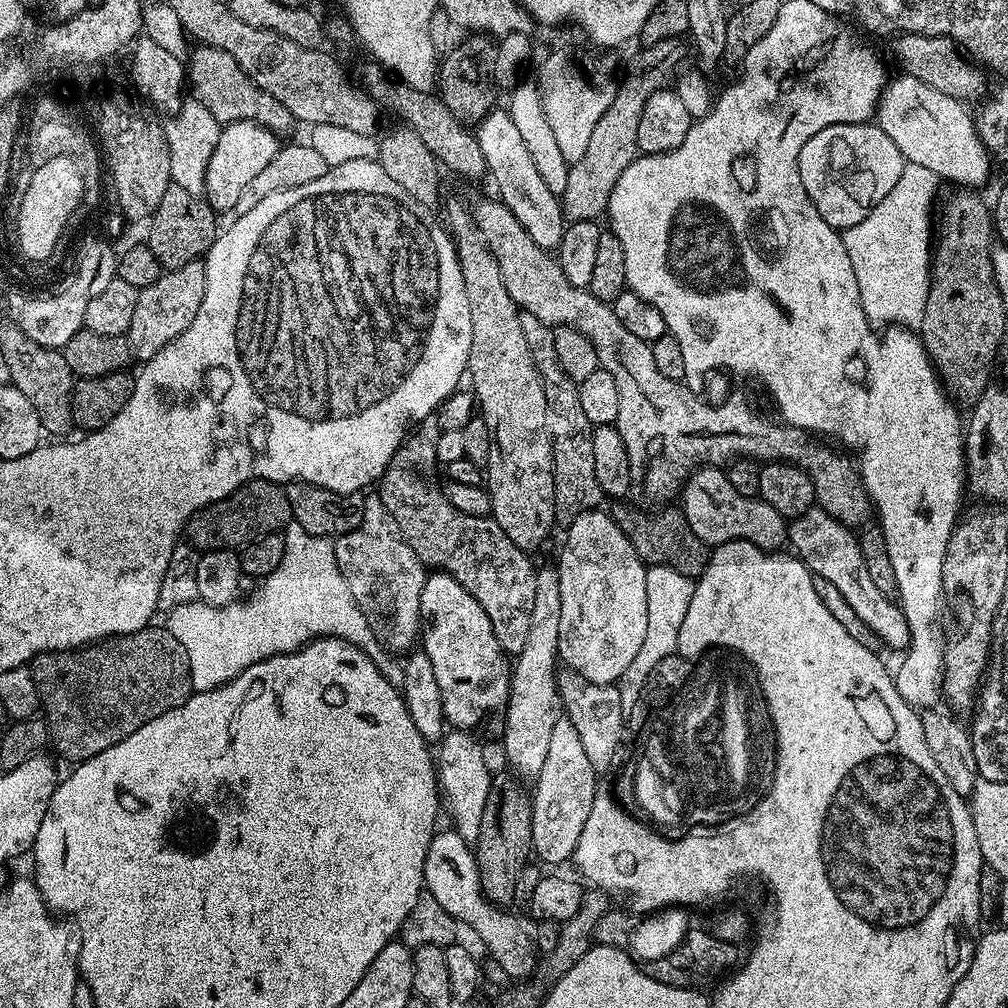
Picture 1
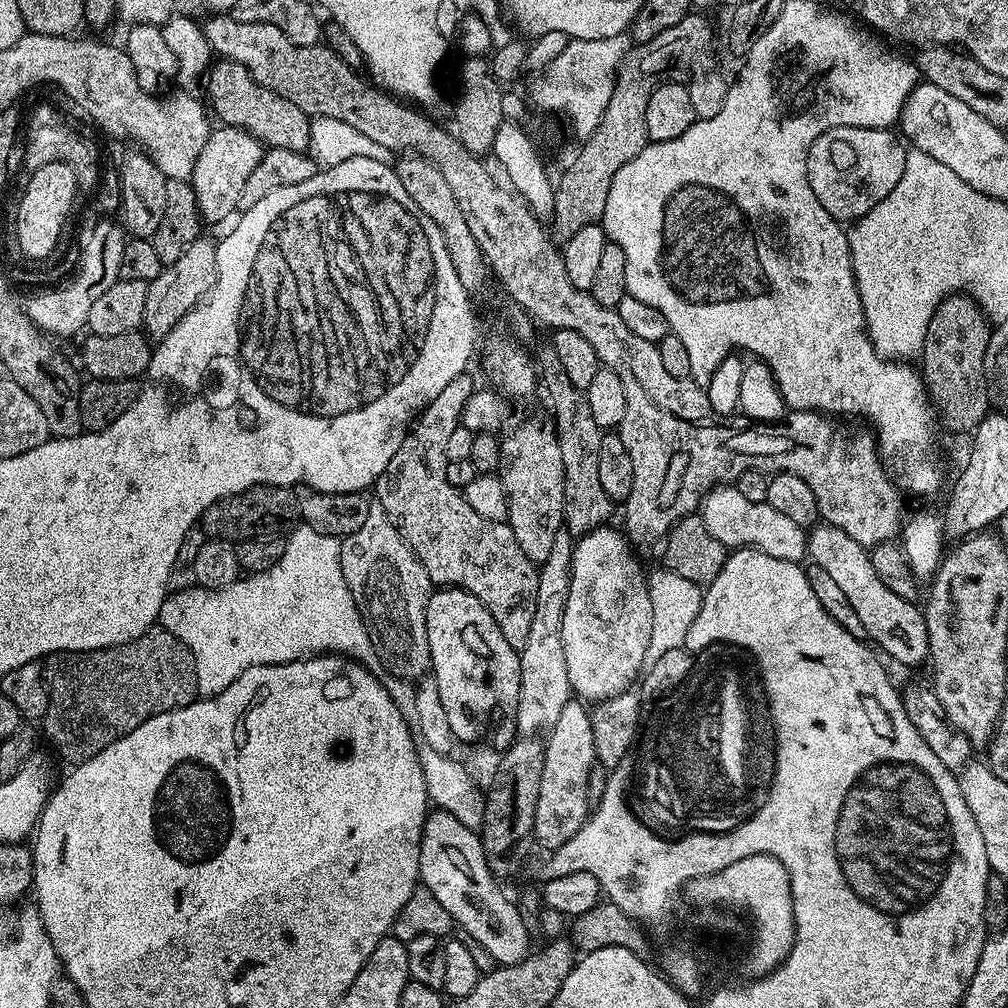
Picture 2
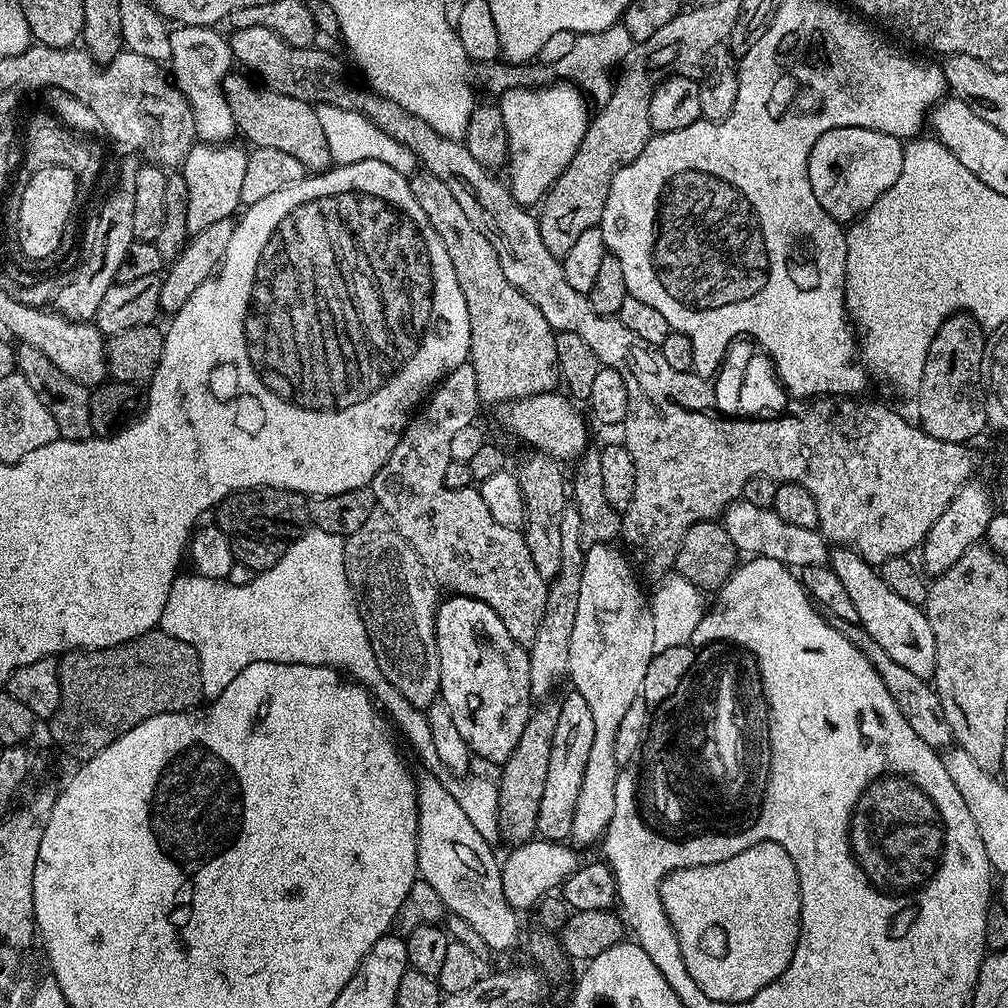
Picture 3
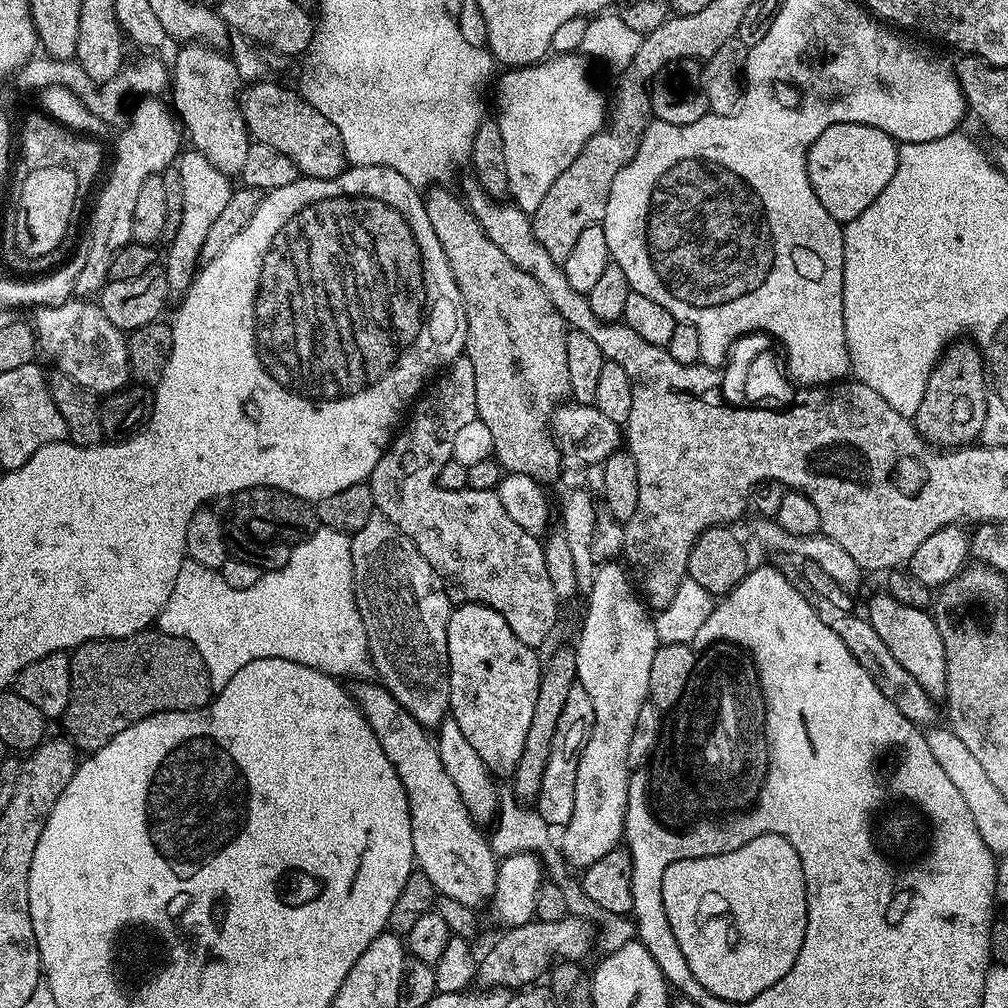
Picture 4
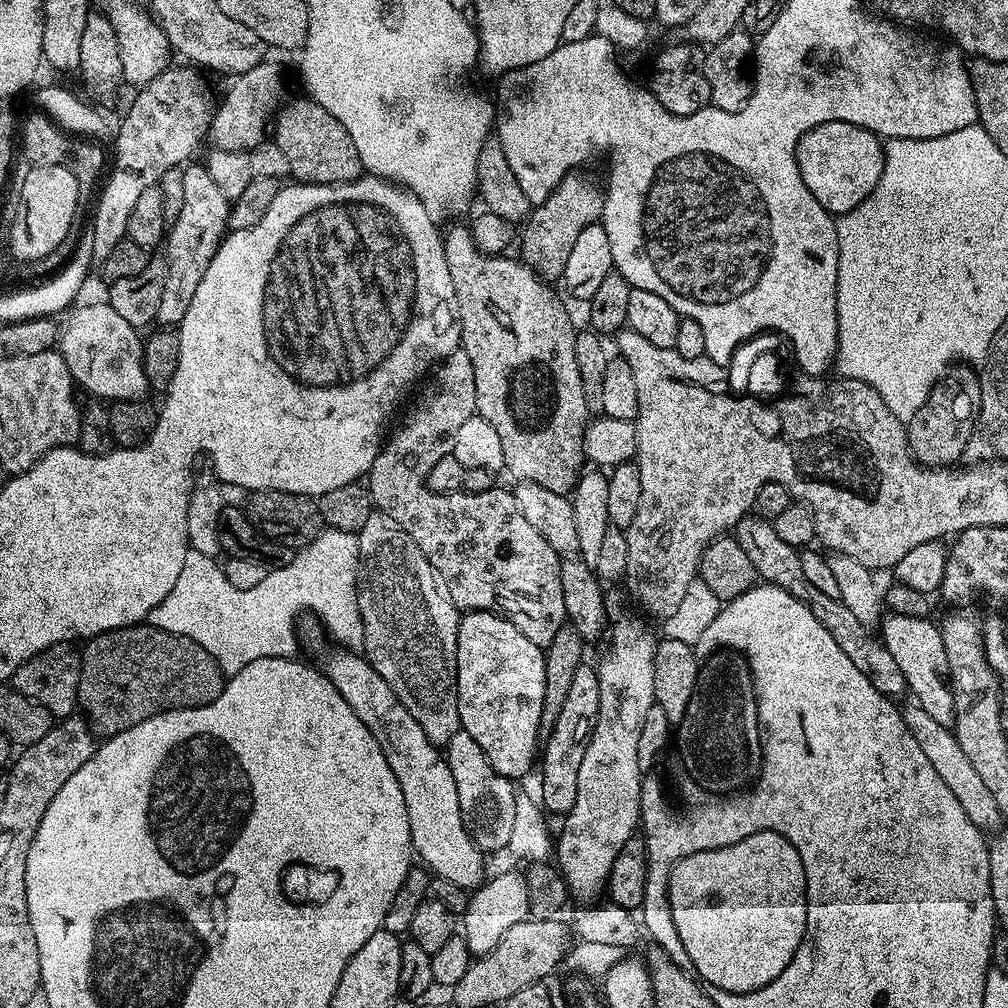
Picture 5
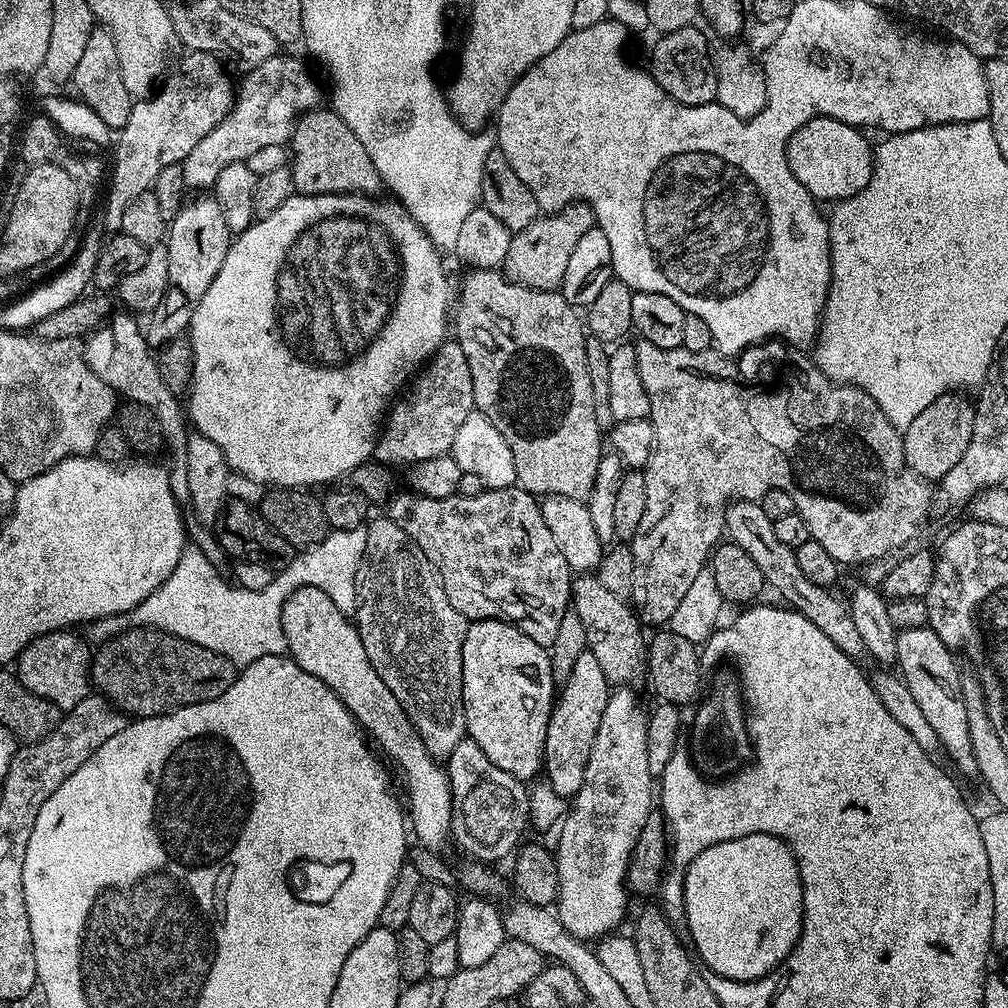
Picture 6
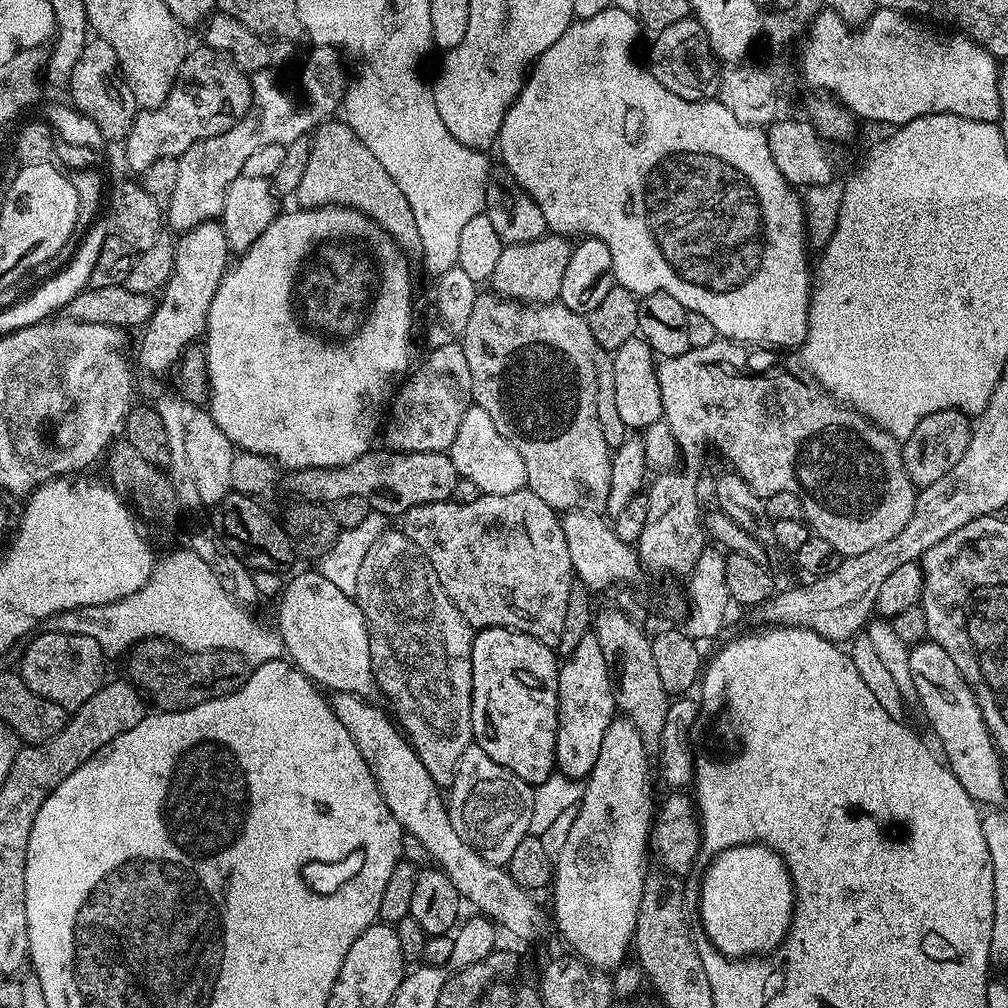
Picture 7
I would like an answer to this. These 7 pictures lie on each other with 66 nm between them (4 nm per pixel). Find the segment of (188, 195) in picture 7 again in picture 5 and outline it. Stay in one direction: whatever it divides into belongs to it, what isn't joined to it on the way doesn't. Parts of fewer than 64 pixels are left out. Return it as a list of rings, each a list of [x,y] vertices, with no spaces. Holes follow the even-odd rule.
[[[265,58],[260,61],[258,66],[233,75],[231,80],[232,85],[229,86],[224,101],[221,104],[219,101],[218,107],[215,109],[207,139],[209,141],[213,140],[216,143],[215,147],[221,152],[248,152],[265,143],[270,121],[275,117],[282,103],[282,97],[280,97],[280,68],[271,58]]]

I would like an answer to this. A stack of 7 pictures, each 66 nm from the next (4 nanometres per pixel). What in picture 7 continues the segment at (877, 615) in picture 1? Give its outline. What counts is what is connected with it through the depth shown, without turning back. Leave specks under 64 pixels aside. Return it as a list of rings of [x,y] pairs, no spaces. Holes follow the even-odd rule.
[[[931,642],[911,645],[910,674],[914,678],[915,697],[924,706],[924,716],[932,727],[934,735],[940,739],[939,751],[948,769],[962,782],[962,790],[970,794],[977,805],[1000,806],[1004,800],[1004,768],[1002,758],[982,718],[982,710],[972,693],[972,687],[962,678],[958,666],[942,646]]]

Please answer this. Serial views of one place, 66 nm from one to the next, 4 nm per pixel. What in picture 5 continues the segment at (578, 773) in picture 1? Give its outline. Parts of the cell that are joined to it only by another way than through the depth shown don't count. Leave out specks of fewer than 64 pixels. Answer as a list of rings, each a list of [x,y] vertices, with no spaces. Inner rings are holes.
[[[581,666],[574,673],[574,682],[570,685],[570,695],[566,697],[566,703],[562,706],[562,714],[558,714],[558,722],[554,722],[552,733],[542,744],[542,759],[538,764],[538,772],[540,768],[540,776],[544,781],[540,784],[539,799],[549,813],[566,814],[574,806],[574,798],[578,798],[578,769],[582,767],[582,754],[586,754],[588,739],[592,737],[597,718],[596,670],[592,666]]]

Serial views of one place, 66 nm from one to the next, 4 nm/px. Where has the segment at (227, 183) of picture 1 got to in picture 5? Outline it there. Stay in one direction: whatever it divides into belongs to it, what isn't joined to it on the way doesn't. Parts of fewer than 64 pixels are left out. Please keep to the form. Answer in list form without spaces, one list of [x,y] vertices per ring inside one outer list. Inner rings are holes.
[[[192,162],[184,168],[182,178],[182,210],[178,222],[174,222],[166,232],[166,243],[162,252],[168,262],[166,270],[166,290],[162,290],[162,303],[158,305],[155,323],[160,326],[178,326],[194,302],[194,290],[202,282],[202,274],[210,266],[218,246],[229,231],[228,214],[230,202],[218,190],[214,178],[210,178],[203,163]]]

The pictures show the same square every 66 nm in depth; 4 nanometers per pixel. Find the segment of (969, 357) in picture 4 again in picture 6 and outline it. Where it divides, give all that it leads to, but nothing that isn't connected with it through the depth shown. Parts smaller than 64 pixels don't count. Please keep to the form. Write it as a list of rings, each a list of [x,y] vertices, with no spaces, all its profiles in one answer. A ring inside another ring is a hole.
[[[954,391],[934,398],[934,402],[930,402],[930,406],[926,406],[926,410],[922,410],[922,414],[918,414],[918,418],[903,429],[906,466],[910,466],[910,470],[914,470],[920,479],[940,481],[950,474],[950,470],[954,470],[954,466],[958,466],[962,454],[966,454],[966,446],[970,446],[974,434],[976,405],[964,396],[967,395]]]

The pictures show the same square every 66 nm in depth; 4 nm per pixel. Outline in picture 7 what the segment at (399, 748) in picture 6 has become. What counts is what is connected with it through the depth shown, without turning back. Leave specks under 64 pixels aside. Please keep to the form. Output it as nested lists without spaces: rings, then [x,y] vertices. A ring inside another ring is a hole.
[[[312,570],[298,573],[292,581],[289,579],[278,596],[278,602],[280,609],[276,612],[276,620],[280,623],[278,631],[284,642],[284,651],[290,657],[291,663],[313,684],[324,690],[332,688],[333,693],[345,692],[365,698],[371,697],[371,692],[377,691],[376,675],[370,662],[370,634],[362,610],[353,597],[342,594],[342,590],[338,590],[338,586],[334,586],[334,582],[330,582],[330,578],[326,578],[319,570]]]

